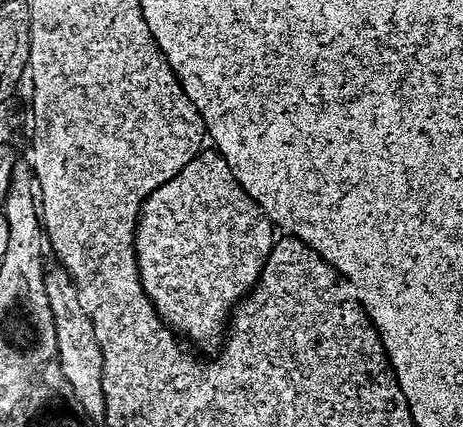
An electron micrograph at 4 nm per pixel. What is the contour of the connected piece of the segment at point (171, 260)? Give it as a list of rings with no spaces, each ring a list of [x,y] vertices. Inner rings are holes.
[[[213,148],[203,149],[179,174],[172,176],[172,180],[160,184],[160,188],[156,188],[147,196],[138,212],[138,225],[134,227],[134,255],[138,261],[138,275],[144,292],[150,298],[154,311],[162,317],[163,322],[171,330],[179,335],[187,334],[194,342],[206,342],[221,332],[222,325],[225,322],[227,325],[232,311],[238,305],[238,294],[242,294],[242,290],[246,290],[246,286],[254,282],[254,274],[258,274],[258,266],[262,266],[262,258],[266,258],[266,246],[270,246],[270,226],[266,226],[266,221],[268,221],[268,215],[263,212],[261,206],[256,205],[254,199],[250,198],[248,192],[236,181],[230,163],[224,161],[221,154]]]

